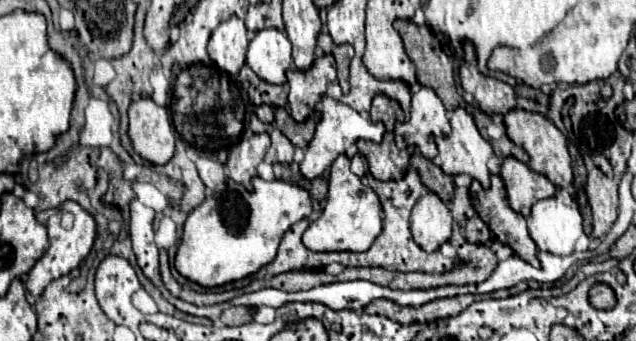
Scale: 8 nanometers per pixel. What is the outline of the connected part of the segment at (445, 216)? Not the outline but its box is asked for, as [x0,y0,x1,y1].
[410,192,452,250]

